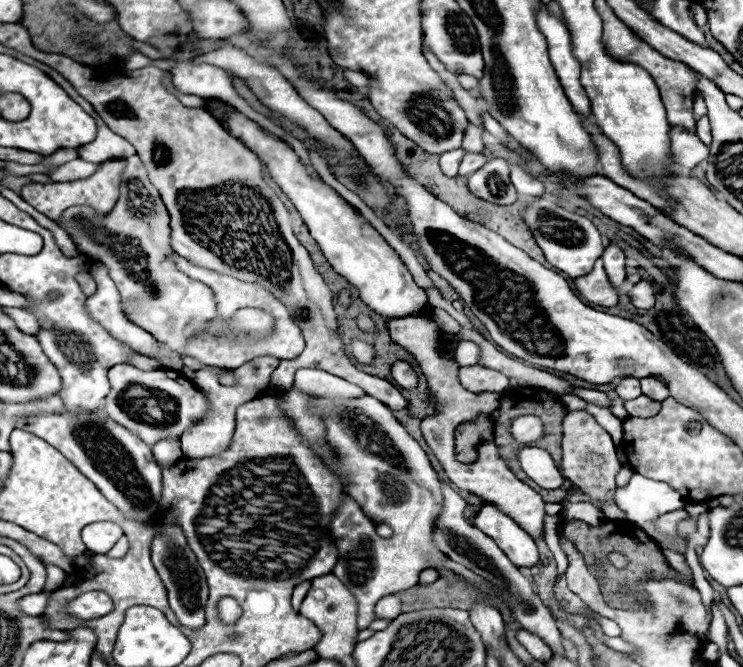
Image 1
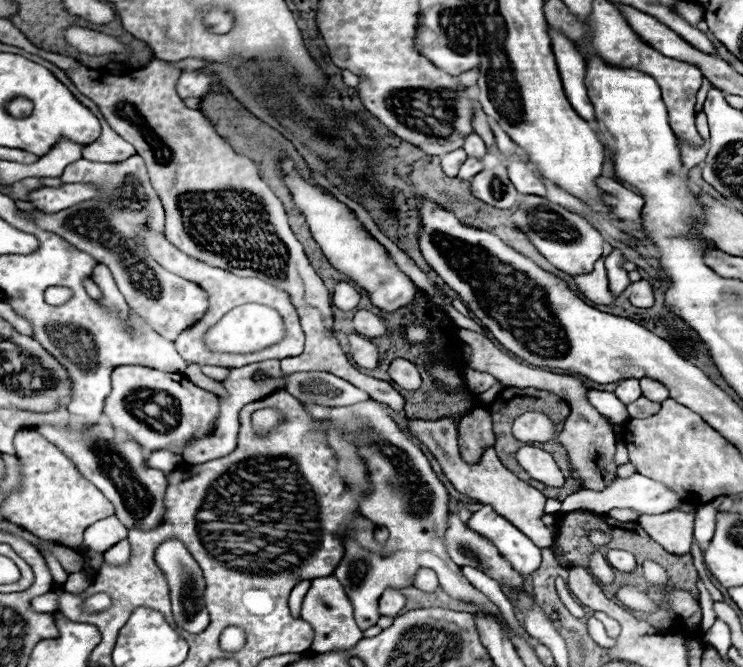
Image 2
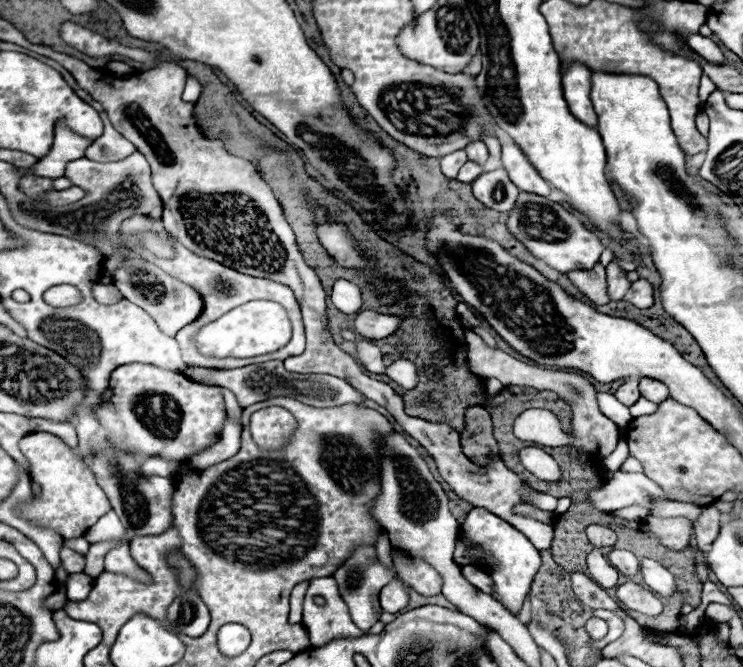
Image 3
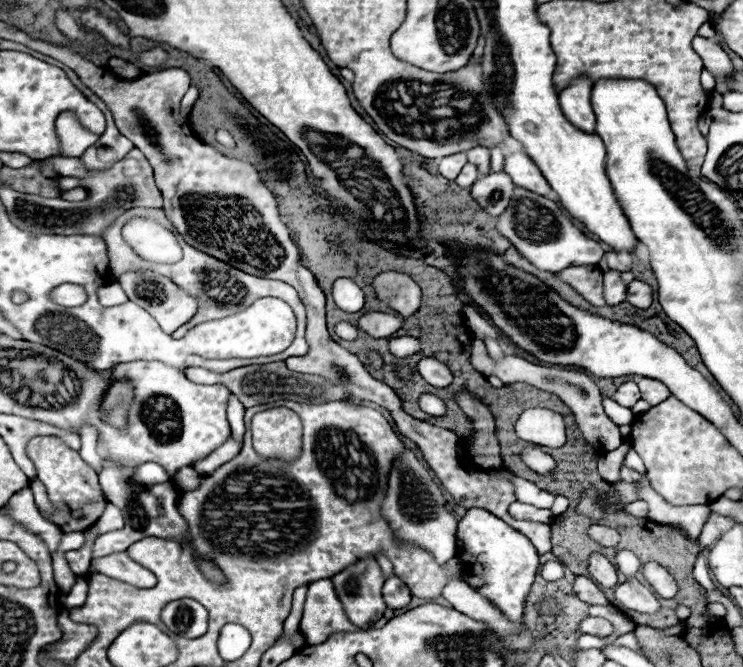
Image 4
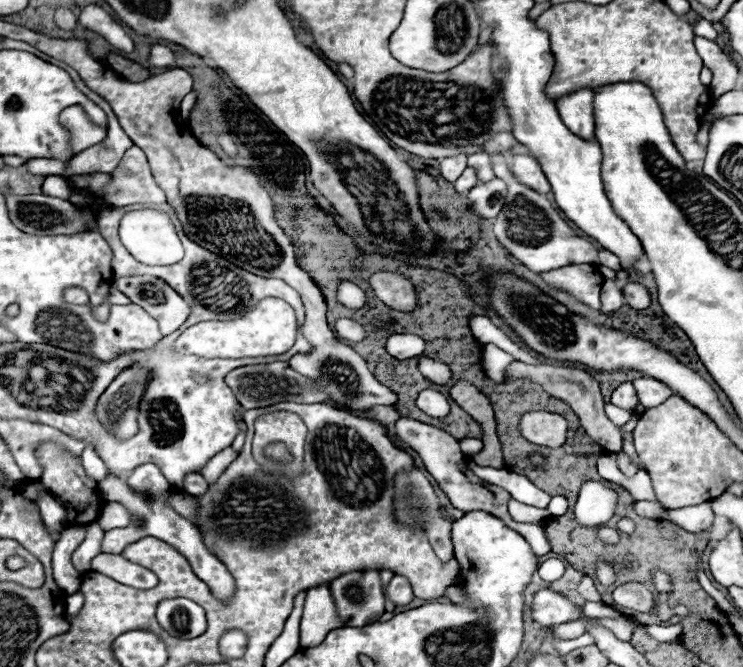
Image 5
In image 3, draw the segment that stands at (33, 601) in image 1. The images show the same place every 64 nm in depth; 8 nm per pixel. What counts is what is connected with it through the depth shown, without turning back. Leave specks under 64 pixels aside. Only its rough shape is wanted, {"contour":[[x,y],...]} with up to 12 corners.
{"contour":[[64,588],[44,600],[44,608],[54,612],[66,602]]}

